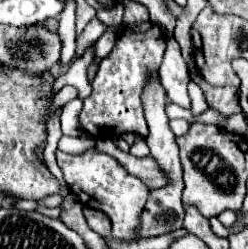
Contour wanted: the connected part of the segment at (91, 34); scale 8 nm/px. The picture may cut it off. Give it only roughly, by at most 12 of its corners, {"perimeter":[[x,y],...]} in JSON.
{"perimeter":[[97,18],[77,38],[77,56],[95,42],[107,26]]}

